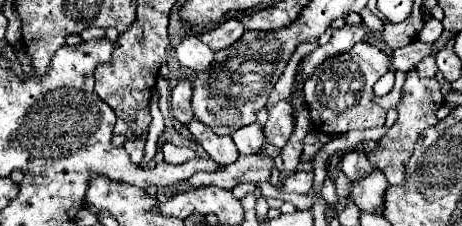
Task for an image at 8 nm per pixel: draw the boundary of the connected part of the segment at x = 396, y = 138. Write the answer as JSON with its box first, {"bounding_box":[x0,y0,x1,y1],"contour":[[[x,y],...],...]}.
{"bounding_box":[367,70,443,186],"contour":[[[415,70],[407,72],[407,80],[405,80],[405,86],[403,86],[403,98],[401,98],[401,102],[397,106],[399,118],[387,130],[387,134],[377,142],[377,146],[367,152],[367,158],[371,160],[371,164],[375,164],[375,168],[381,170],[387,176],[389,184],[397,184],[397,186],[403,184],[405,164],[413,154],[413,146],[415,146],[419,134],[425,128],[429,128],[429,126],[433,126],[437,122],[435,112],[437,112],[437,108],[441,104],[443,104],[443,94],[441,94],[439,82],[435,78],[419,78]]]}

